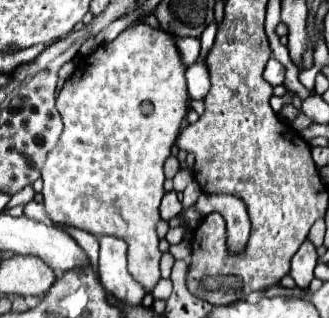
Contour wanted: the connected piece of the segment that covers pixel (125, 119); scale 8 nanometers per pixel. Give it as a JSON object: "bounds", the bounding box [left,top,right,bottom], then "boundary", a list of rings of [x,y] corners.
{"bounds":[42,24,188,292],"boundary":[[[148,24],[130,26],[116,40],[98,46],[80,60],[76,72],[64,82],[56,98],[56,108],[64,120],[64,132],[42,166],[46,214],[58,224],[68,224],[94,236],[112,234],[122,238],[128,244],[128,272],[142,284],[144,292],[152,292],[160,280],[162,252],[158,250],[156,224],[160,220],[158,208],[164,196],[162,166],[170,156],[170,148],[186,114],[188,88],[184,72],[186,66],[180,60],[174,38]]]}

